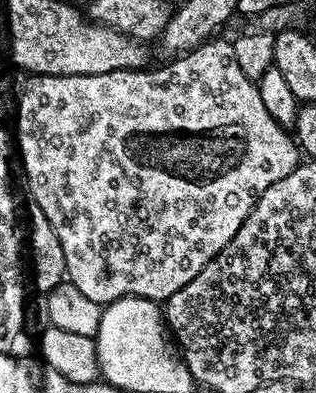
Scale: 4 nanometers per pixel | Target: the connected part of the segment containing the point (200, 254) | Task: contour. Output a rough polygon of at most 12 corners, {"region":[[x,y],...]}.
{"region":[[229,40],[34,75],[16,153],[101,307],[300,164]]}

